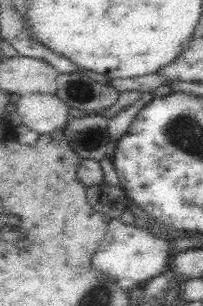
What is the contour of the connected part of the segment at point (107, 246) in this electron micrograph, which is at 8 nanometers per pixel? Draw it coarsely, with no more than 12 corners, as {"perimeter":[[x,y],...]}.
{"perimeter":[[115,217],[88,266],[122,286],[161,275],[170,240]]}

